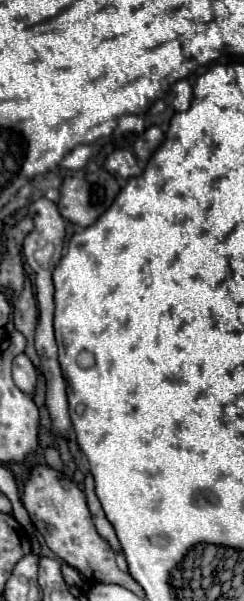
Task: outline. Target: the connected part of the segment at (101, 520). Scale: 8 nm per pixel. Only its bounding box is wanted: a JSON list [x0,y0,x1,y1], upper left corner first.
[84,473,120,551]

